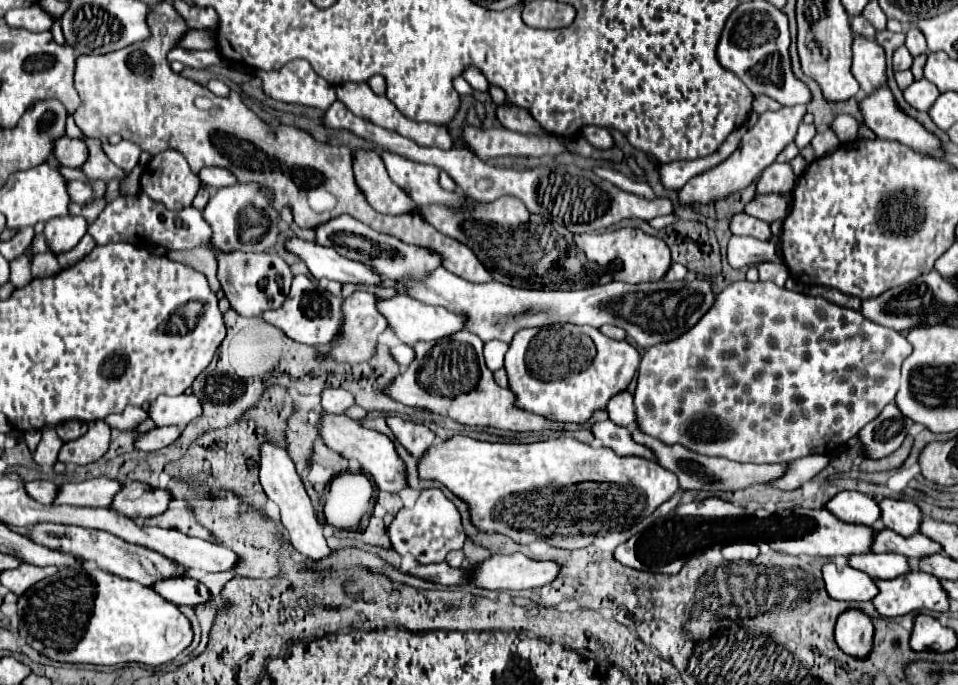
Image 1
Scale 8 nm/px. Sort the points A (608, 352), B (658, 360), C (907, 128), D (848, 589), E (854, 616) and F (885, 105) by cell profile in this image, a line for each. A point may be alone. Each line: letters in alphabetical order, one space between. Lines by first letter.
A
B
C F
D
E

